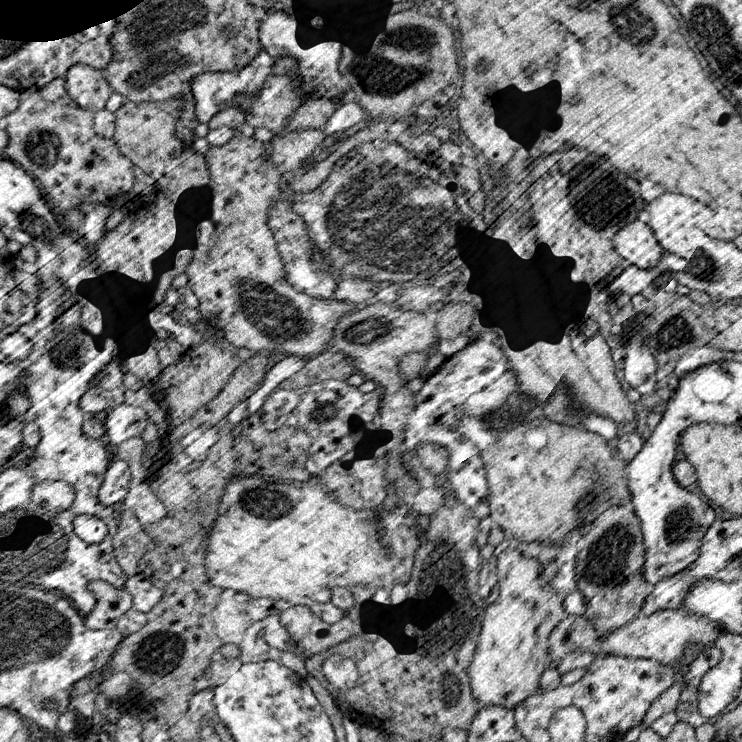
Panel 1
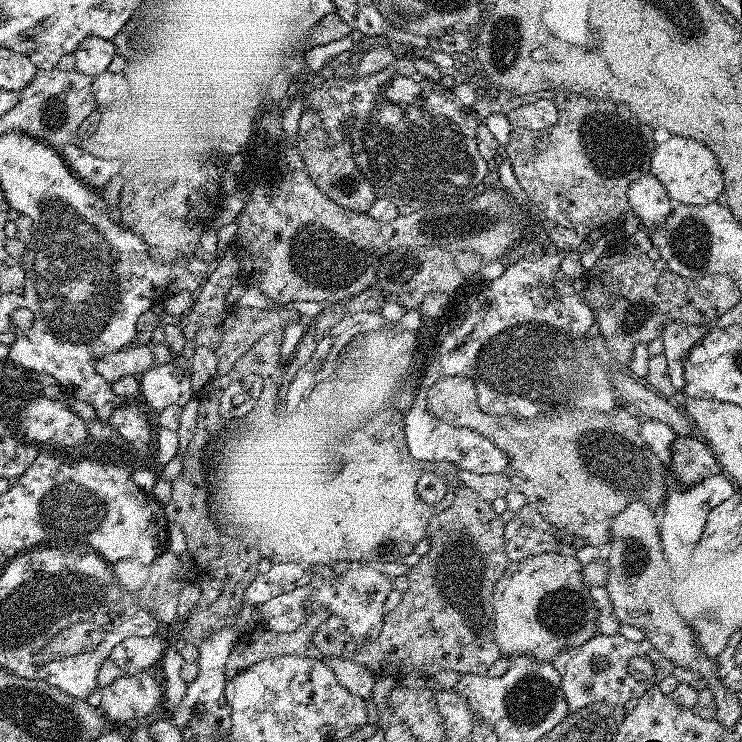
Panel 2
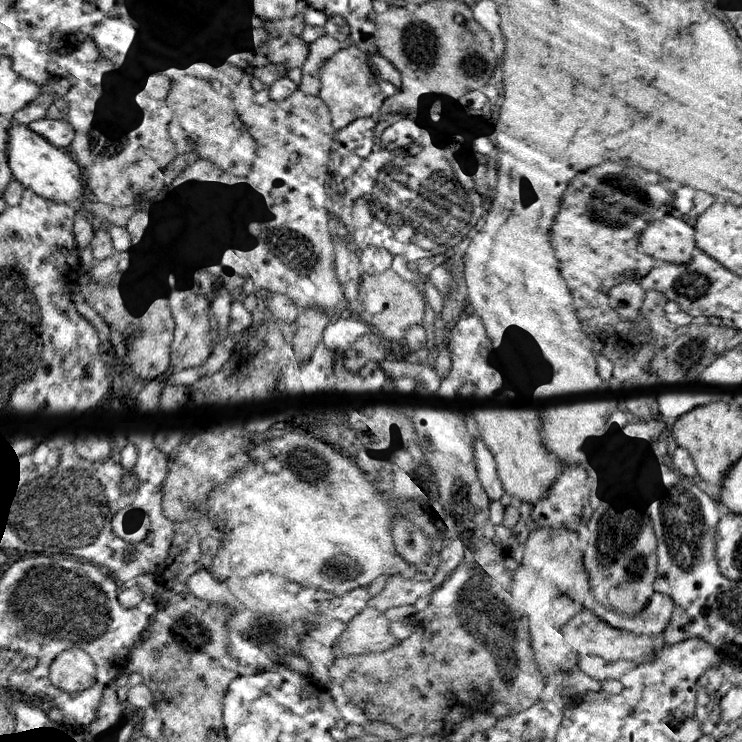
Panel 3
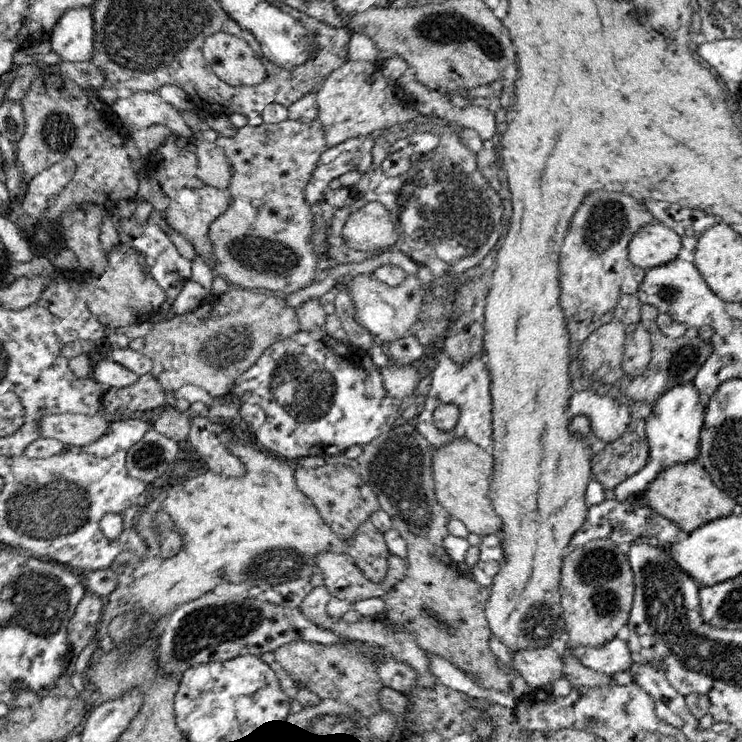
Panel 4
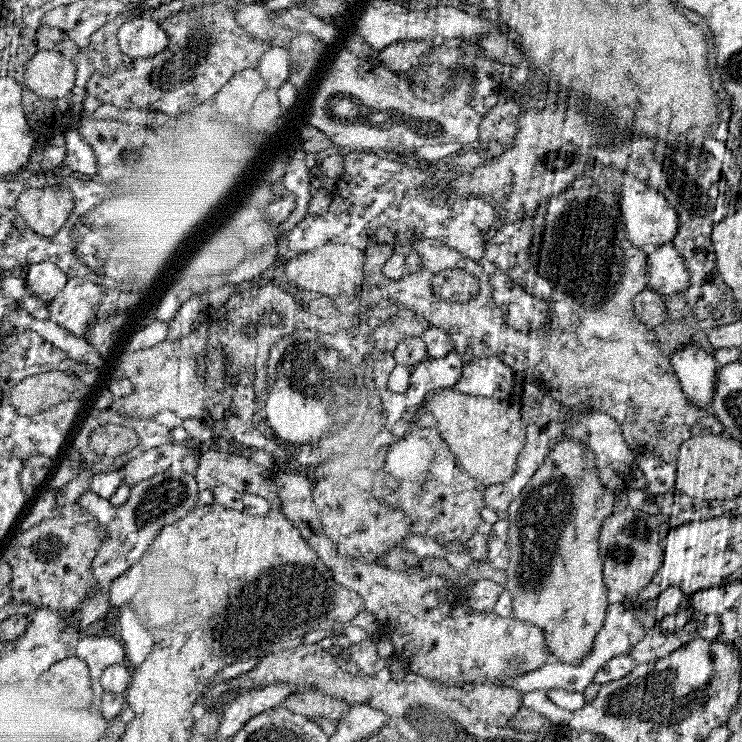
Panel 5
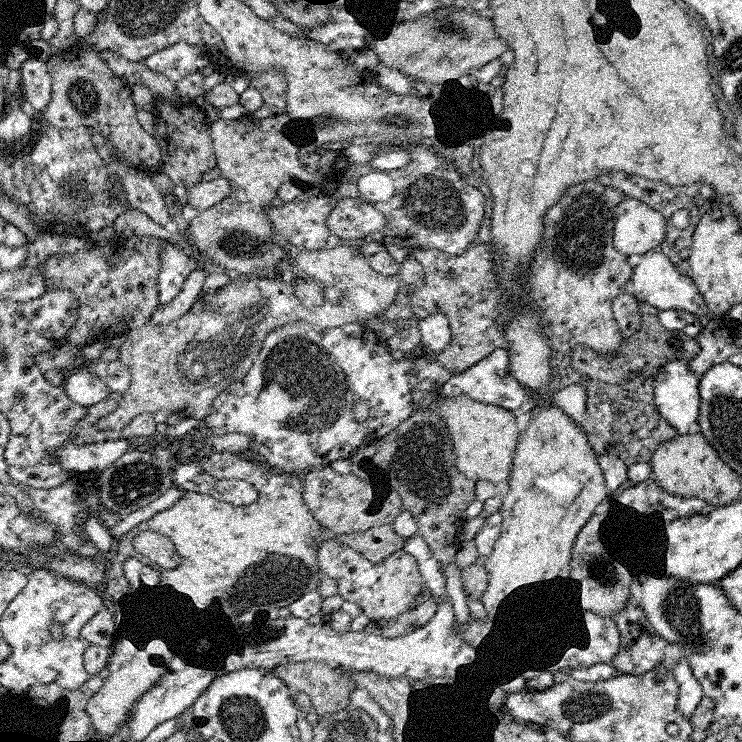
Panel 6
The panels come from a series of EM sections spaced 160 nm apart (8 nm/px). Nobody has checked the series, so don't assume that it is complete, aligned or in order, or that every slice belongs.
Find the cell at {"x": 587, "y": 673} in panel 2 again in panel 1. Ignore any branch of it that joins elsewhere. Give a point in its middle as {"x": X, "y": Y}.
{"x": 619, "y": 694}

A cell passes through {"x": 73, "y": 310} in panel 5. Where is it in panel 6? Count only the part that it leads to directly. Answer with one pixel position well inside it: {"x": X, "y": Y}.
{"x": 39, "y": 252}

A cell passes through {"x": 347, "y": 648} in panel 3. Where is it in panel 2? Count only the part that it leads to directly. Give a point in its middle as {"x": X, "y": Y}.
{"x": 264, "y": 645}

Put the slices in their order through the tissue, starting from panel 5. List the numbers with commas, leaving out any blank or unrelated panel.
5, 6, 4, 3, 1, 2

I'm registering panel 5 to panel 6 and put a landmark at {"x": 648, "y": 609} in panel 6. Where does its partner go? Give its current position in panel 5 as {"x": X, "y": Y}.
{"x": 682, "y": 600}

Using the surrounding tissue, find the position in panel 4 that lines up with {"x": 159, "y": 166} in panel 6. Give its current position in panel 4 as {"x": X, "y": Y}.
{"x": 143, "y": 203}

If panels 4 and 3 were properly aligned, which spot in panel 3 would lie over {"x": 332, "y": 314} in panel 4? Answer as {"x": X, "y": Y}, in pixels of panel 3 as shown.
{"x": 338, "y": 306}

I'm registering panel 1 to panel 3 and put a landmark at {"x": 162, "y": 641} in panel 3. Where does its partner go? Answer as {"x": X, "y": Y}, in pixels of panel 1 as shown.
{"x": 130, "y": 665}

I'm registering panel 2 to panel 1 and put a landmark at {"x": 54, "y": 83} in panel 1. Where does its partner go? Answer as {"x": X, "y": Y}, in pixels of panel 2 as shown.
{"x": 66, "y": 44}

